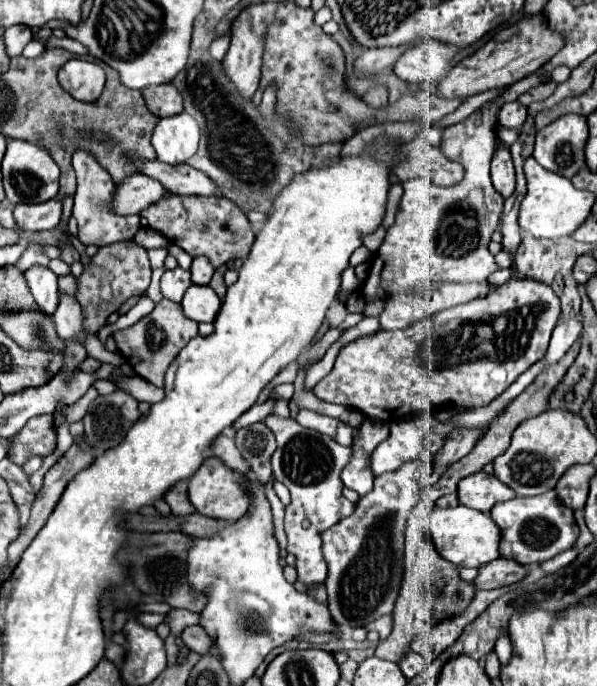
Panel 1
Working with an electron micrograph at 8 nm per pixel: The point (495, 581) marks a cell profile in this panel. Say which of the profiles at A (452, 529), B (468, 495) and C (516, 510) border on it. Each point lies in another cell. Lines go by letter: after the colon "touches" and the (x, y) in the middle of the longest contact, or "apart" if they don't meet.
A: touches (489, 562)
B: apart
C: touches (515, 560)

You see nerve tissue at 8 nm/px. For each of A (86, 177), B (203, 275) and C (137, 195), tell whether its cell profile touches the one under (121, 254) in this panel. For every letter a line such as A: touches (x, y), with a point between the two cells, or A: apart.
A: touches (116, 242)
B: apart
C: apart

